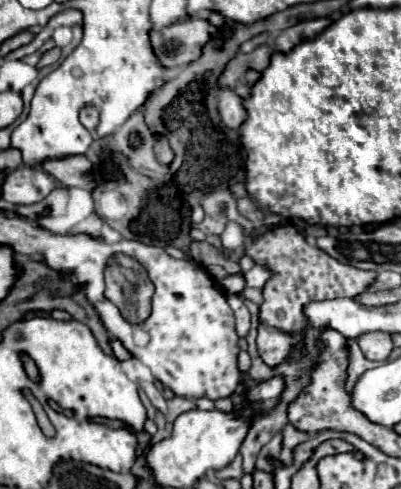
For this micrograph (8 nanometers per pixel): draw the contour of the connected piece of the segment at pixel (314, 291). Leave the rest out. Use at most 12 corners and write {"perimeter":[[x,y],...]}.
{"perimeter":[[294,224],[244,246],[270,270],[258,354],[270,368],[302,340],[308,302],[356,298],[374,272],[310,246]]}

